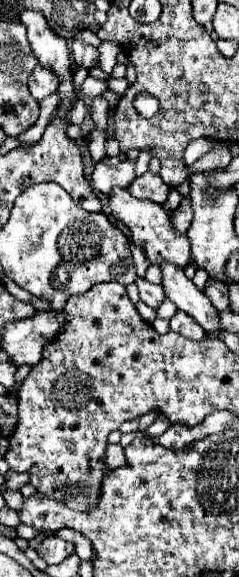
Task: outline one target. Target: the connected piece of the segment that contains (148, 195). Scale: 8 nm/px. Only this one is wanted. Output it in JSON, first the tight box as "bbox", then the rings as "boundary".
{"bbox":[128,172,170,204],"boundary":[[[146,172],[138,178],[134,178],[134,182],[128,186],[130,194],[134,198],[142,198],[142,200],[152,200],[152,202],[158,202],[162,204],[166,198],[168,198],[168,192],[170,192],[170,186],[162,182],[160,174],[152,174],[152,172]]]}

